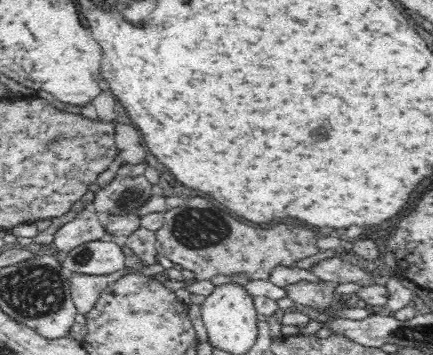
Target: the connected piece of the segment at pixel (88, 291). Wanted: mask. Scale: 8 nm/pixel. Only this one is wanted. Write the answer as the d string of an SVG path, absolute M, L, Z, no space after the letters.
M125 269L103 274L103 276L71 272L69 276L71 300L78 312L83 315L87 314L95 306L101 292L124 274Z

